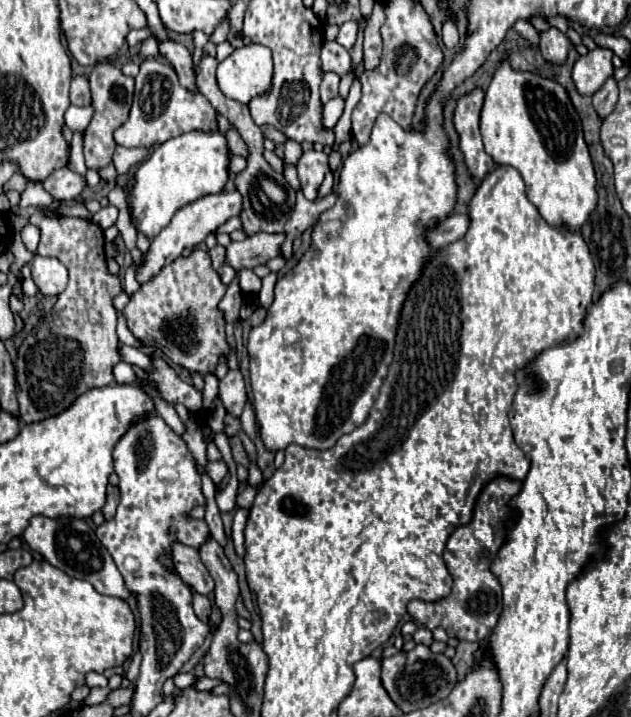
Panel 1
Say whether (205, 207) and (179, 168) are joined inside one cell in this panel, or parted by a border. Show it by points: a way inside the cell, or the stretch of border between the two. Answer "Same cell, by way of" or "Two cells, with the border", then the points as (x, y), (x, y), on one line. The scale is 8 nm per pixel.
Two cells, with the border (150, 238), (157, 236), (169, 225), (175, 213), (181, 207), (197, 201), (197, 199), (205, 197), (205, 195), (222, 193), (226, 190)

